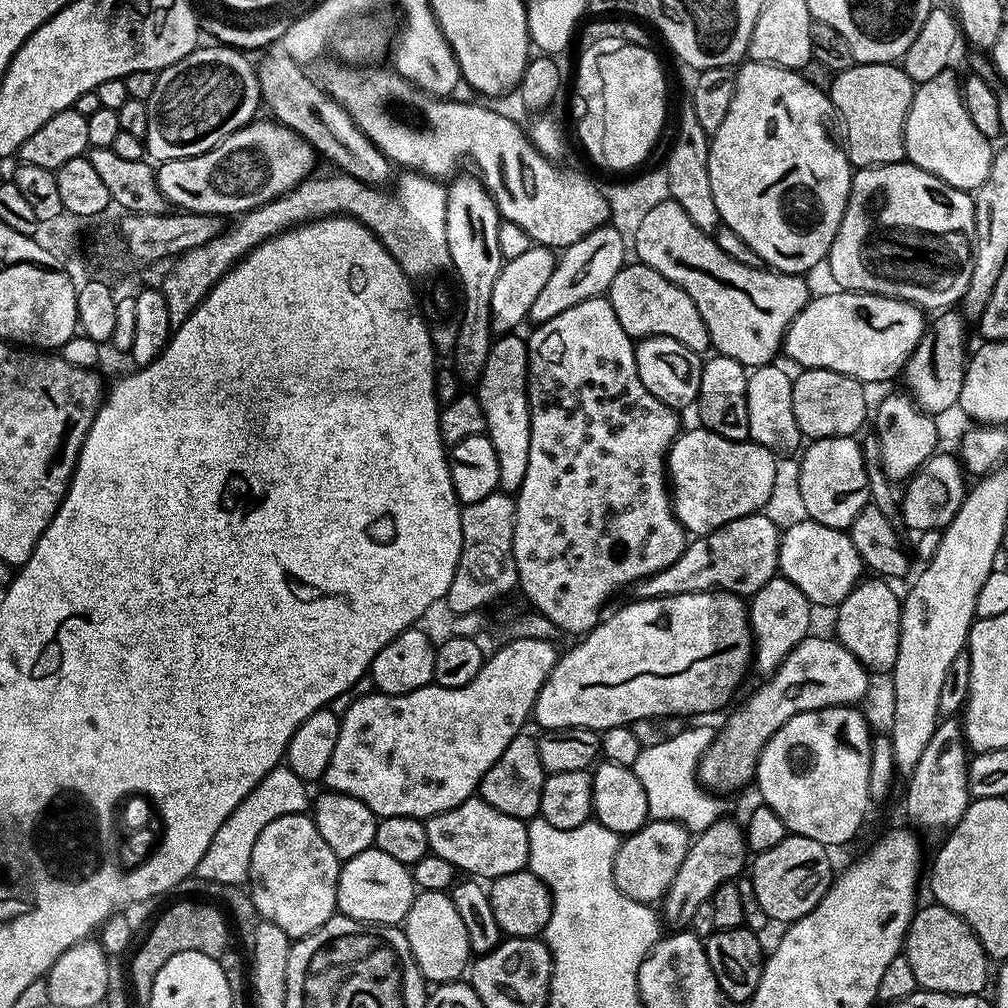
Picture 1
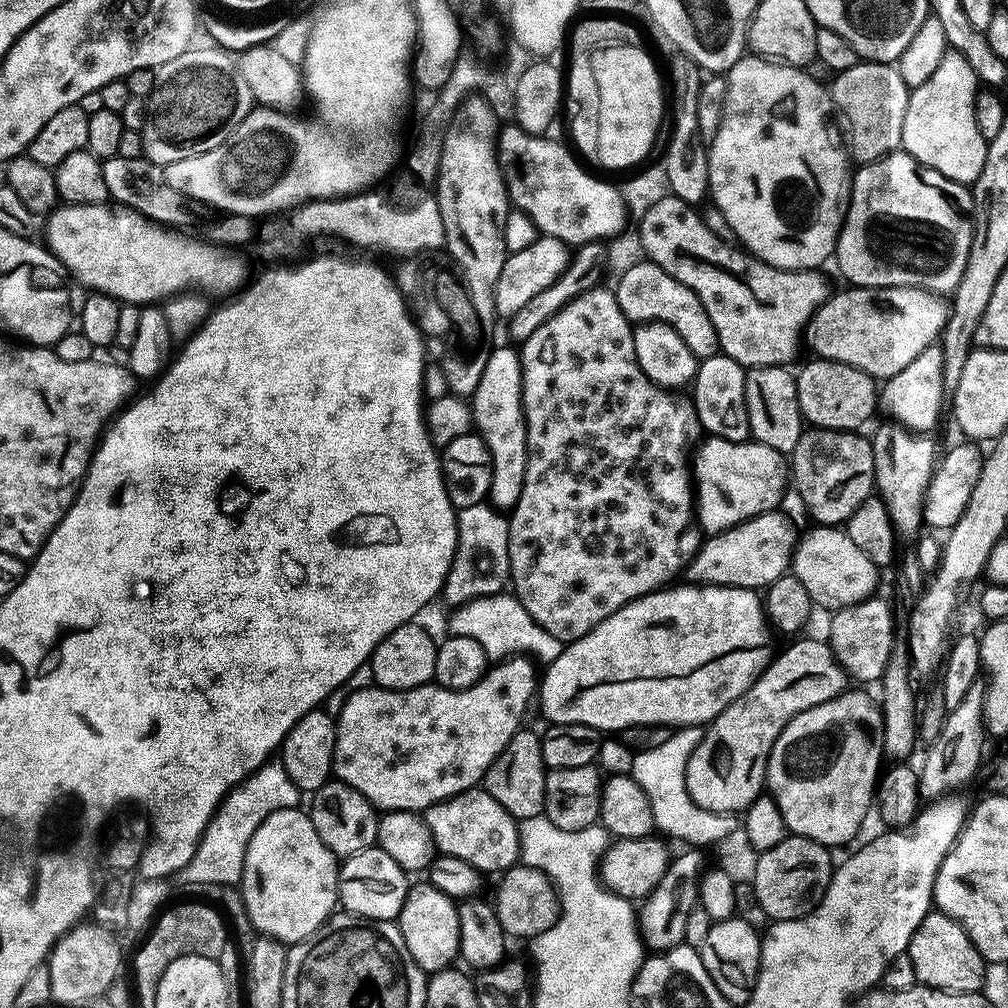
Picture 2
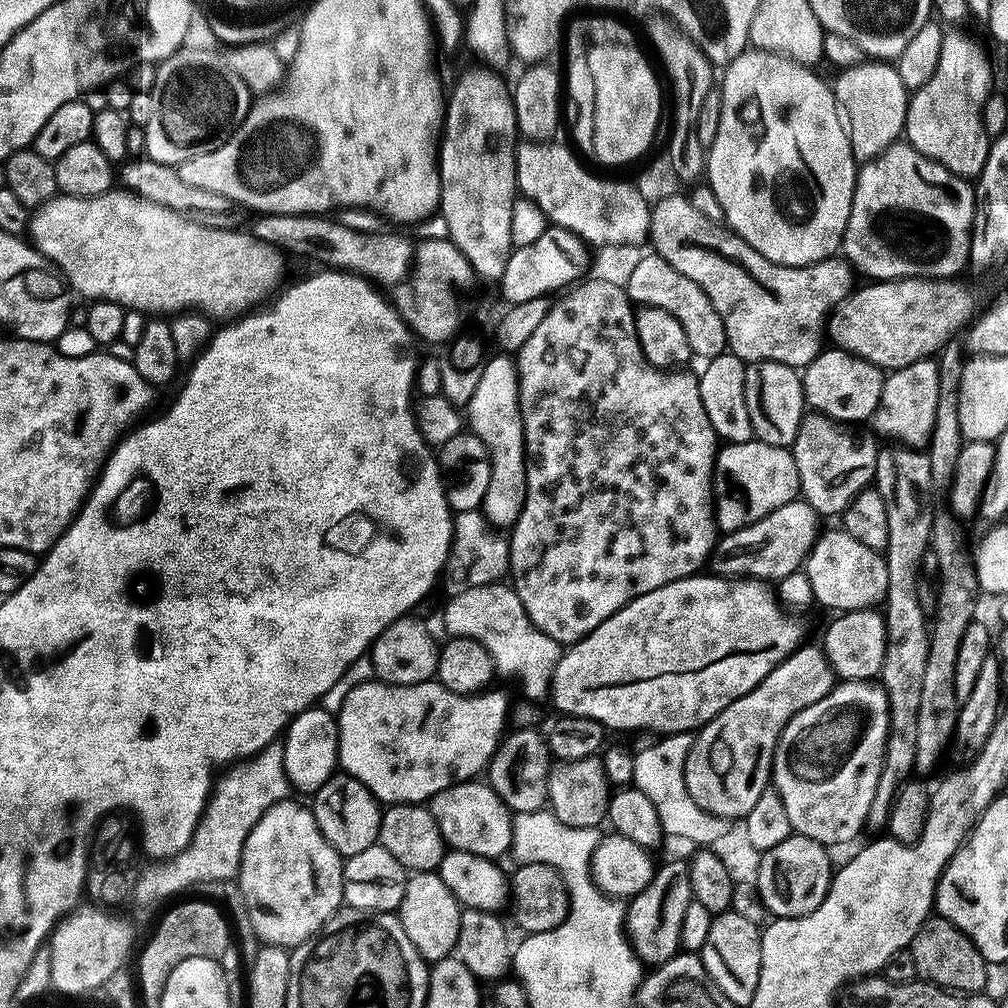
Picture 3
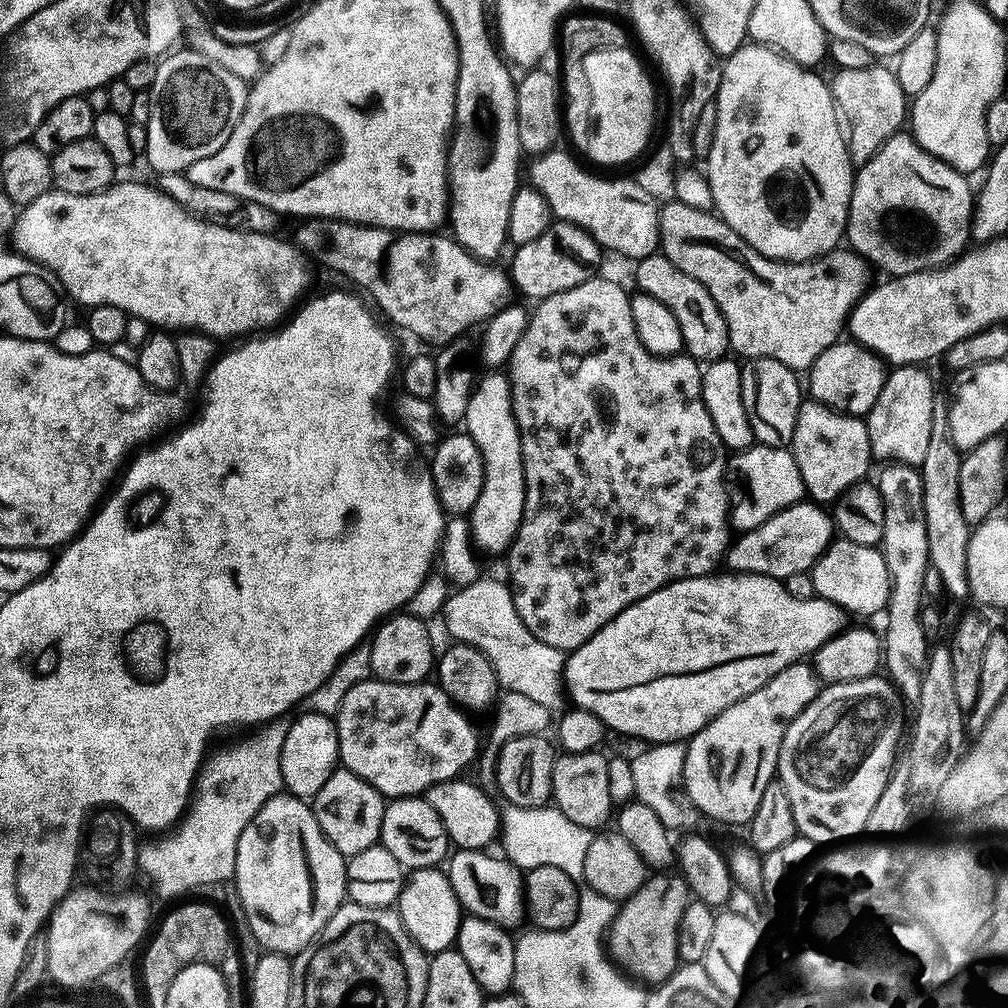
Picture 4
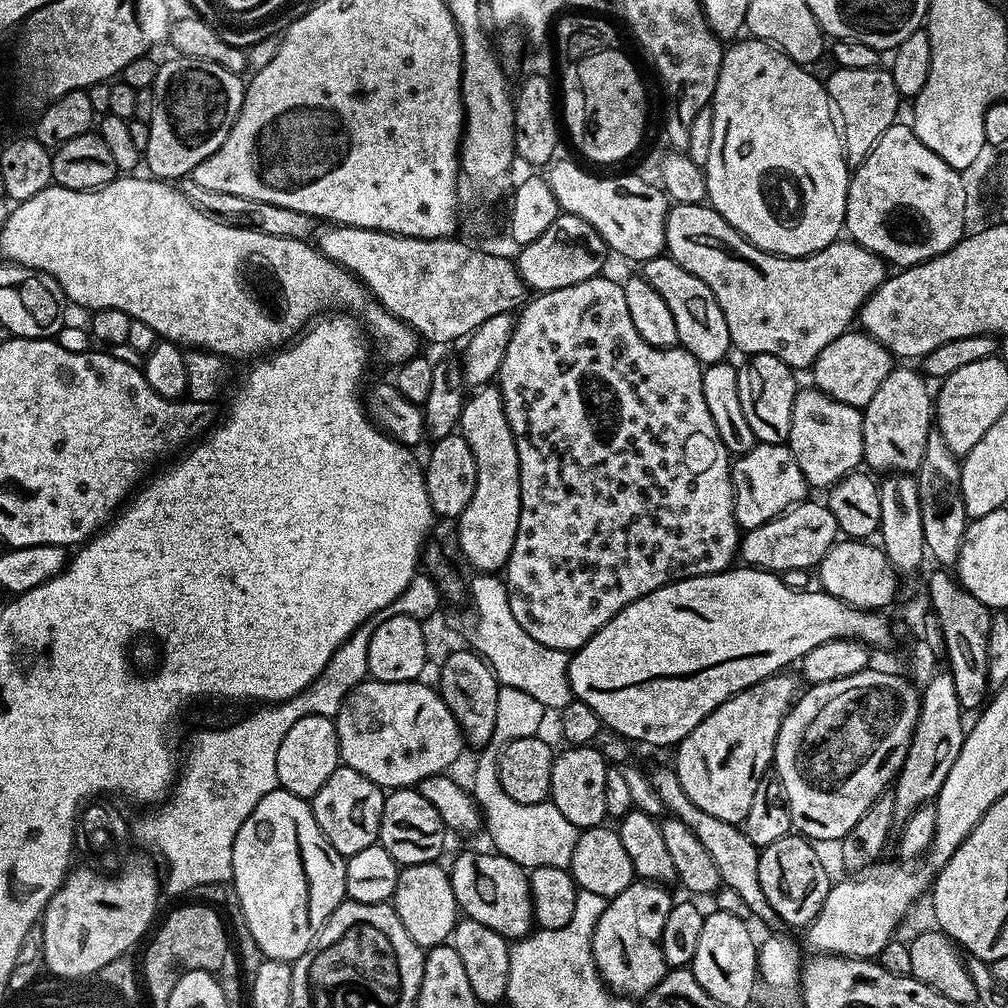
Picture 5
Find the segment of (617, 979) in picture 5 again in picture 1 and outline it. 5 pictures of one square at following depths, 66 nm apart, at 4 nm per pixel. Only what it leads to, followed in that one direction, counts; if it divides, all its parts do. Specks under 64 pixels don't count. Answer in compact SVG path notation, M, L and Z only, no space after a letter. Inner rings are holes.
M721 818L714 826L699 833L689 843L686 858L682 858L682 866L678 866L678 874L674 874L674 882L670 882L668 893L662 901L662 920L669 929L684 930L691 925L694 910L698 906L709 903L717 888L735 881L740 871L745 871L750 860L748 844L744 840L743 827L729 818Z

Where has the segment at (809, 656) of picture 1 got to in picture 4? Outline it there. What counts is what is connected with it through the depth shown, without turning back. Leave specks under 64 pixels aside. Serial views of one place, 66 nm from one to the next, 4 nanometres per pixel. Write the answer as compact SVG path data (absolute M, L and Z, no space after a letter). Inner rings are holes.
M797 662L786 666L766 686L754 690L754 694L746 694L734 706L722 710L702 730L698 730L687 741L684 749L683 791L690 801L691 807L705 812L712 820L721 820L724 824L740 824L747 826L754 818L754 810L758 810L758 802L762 802L762 794L766 786L777 775L776 763L780 757L782 738L786 734L788 724L819 694L822 681L815 667L808 662Z

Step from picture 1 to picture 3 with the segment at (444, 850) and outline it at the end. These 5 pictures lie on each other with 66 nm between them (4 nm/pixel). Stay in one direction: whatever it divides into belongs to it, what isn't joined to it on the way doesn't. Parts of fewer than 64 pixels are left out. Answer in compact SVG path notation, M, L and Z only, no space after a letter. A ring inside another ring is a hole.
M473 778L453 782L430 801L430 811L440 831L441 838L449 849L468 852L482 860L495 861L496 856L507 853L512 847L513 813L498 798L491 784Z

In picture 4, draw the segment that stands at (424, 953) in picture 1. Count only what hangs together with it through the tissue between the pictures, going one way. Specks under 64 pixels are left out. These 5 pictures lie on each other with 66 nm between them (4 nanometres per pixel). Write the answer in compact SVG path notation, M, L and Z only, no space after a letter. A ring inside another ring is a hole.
M439 867L422 868L407 873L398 901L400 921L410 938L425 954L444 952L456 943L462 909L460 900L448 881L447 871Z

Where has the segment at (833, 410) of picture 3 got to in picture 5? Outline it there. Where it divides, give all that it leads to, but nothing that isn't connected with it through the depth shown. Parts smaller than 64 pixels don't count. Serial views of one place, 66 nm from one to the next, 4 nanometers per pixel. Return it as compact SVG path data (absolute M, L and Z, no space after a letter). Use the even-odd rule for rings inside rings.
M849 330L834 338L834 342L830 342L830 346L826 346L822 354L818 354L816 363L810 369L811 383L830 398L862 410L870 402L870 398L874 398L878 386L882 386L893 367L894 357L888 349L877 344L863 331Z

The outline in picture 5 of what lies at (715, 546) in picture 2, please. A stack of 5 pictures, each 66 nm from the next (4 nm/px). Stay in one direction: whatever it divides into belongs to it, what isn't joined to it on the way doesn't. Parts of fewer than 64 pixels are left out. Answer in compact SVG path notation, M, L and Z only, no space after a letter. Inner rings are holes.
M808 503L796 504L780 516L775 516L770 522L747 529L738 549L739 559L745 565L764 568L767 572L777 574L783 574L786 570L815 569L821 558L836 543L840 527L827 503Z

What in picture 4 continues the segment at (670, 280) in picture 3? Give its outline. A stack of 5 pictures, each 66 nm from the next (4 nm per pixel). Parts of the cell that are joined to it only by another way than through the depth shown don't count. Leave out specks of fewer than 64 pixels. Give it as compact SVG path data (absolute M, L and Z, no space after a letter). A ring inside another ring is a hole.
M662 254L639 257L634 279L635 286L646 296L653 296L678 318L678 326L682 330L684 339L684 352L697 362L711 362L719 360L729 351L728 331L726 330L726 318L722 318L722 310L710 298L706 286L690 274L682 274L674 262L670 262Z

